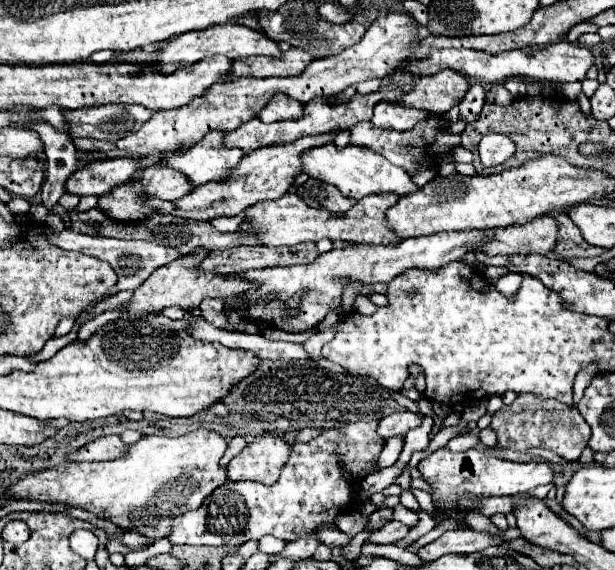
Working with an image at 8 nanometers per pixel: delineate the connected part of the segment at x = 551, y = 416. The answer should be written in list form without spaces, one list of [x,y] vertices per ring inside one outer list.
[[[518,396],[512,404],[502,406],[490,422],[490,428],[498,436],[498,446],[514,448],[516,452],[528,452],[530,448],[550,448],[564,460],[578,460],[590,440],[590,426],[584,422],[576,406],[558,402],[542,402],[536,396]]]

